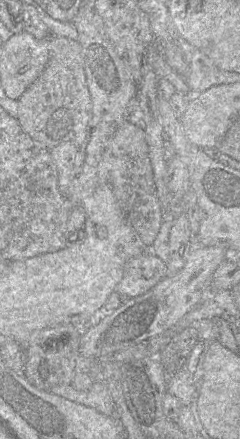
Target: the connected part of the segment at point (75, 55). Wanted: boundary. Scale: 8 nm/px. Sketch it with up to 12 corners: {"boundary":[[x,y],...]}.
{"boundary":[[51,35],[49,61],[18,99],[48,150],[89,135],[80,42]]}

